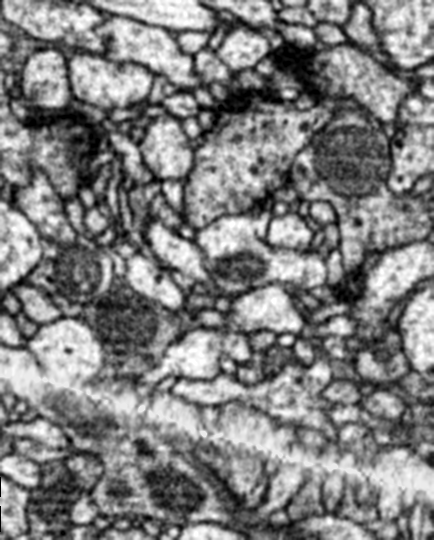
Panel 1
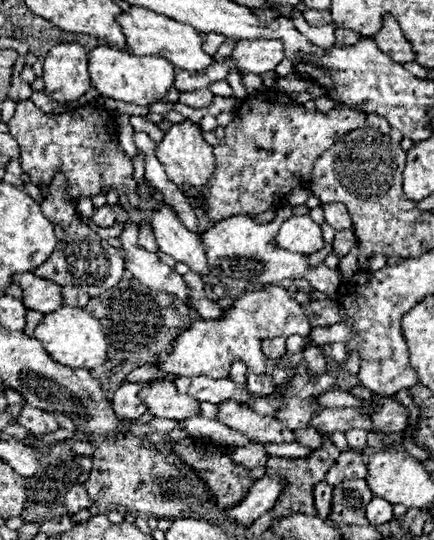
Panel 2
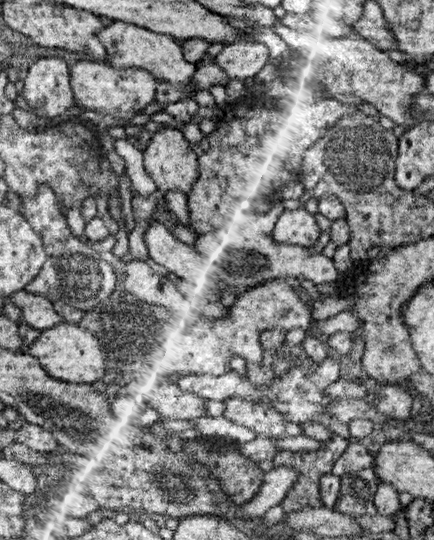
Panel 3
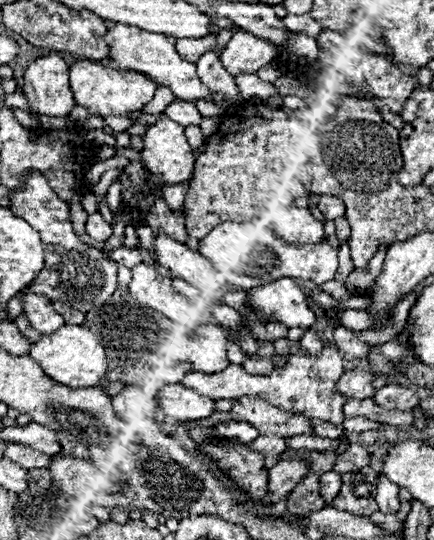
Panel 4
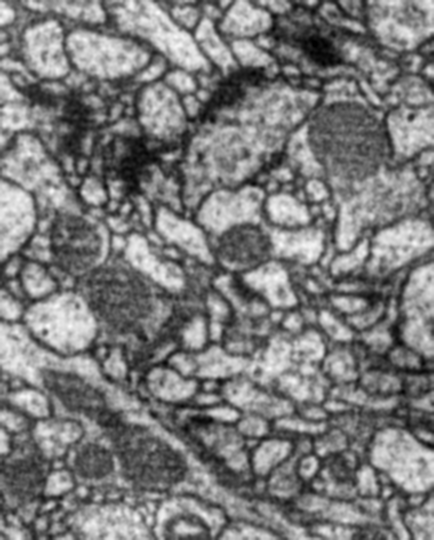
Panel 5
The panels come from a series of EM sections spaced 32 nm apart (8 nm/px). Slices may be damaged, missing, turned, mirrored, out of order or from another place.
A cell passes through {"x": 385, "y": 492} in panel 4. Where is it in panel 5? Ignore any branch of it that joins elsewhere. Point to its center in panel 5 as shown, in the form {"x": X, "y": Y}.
{"x": 367, "y": 479}

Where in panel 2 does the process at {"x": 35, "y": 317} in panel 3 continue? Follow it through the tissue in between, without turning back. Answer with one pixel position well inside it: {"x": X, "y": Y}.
{"x": 41, "y": 295}

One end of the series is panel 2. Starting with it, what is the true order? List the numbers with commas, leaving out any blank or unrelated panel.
2, 3, 1, 4, 5

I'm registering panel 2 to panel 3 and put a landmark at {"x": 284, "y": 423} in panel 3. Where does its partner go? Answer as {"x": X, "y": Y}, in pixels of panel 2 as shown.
{"x": 279, "y": 428}

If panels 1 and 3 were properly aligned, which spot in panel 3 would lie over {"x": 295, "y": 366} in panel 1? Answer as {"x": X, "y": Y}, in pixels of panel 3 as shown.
{"x": 304, "y": 362}

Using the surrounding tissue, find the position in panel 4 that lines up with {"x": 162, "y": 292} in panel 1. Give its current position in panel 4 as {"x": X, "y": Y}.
{"x": 165, "y": 300}

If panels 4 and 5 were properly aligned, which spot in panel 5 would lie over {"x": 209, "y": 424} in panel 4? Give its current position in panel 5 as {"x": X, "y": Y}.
{"x": 190, "y": 405}

